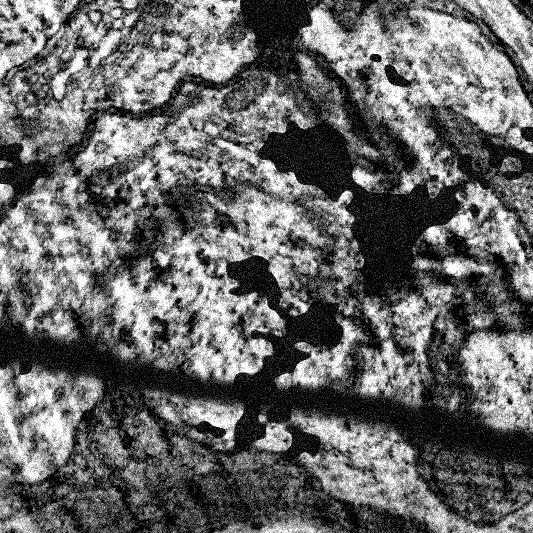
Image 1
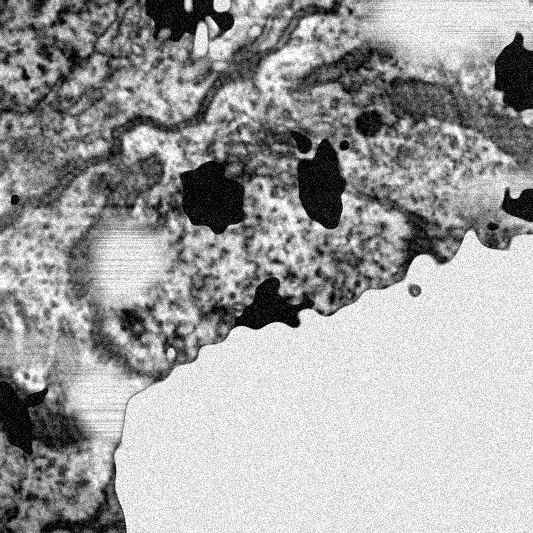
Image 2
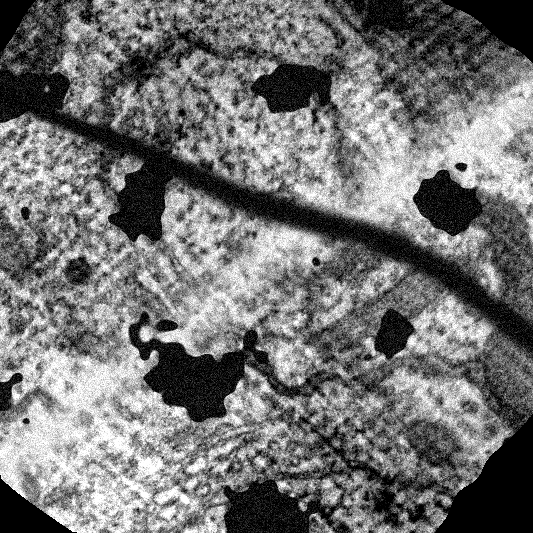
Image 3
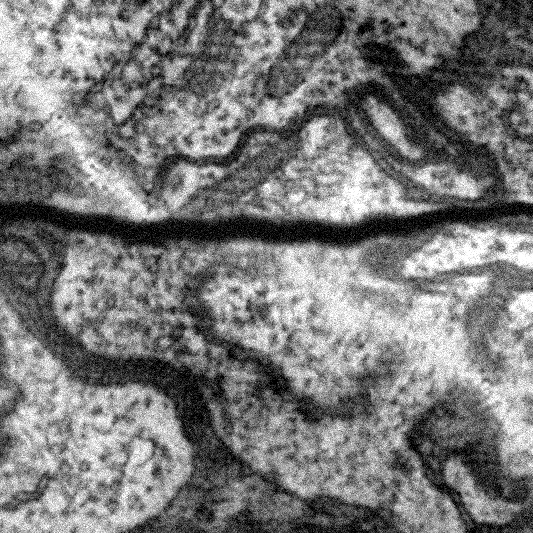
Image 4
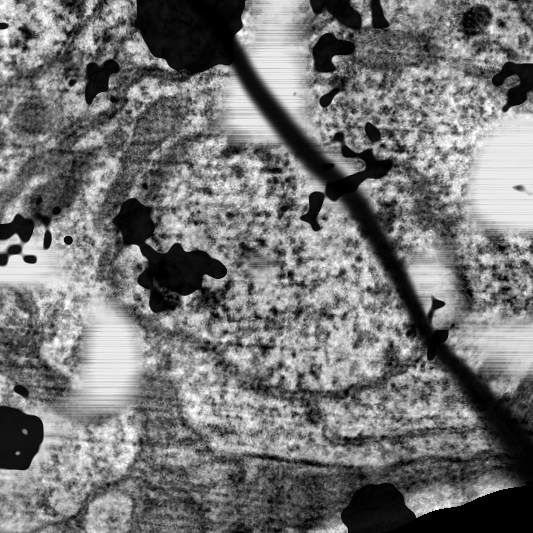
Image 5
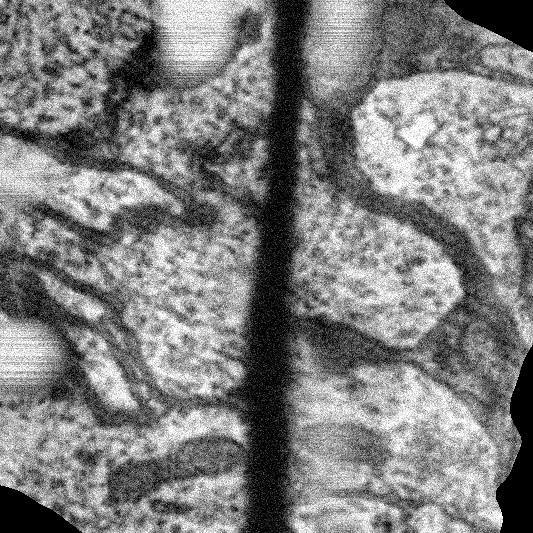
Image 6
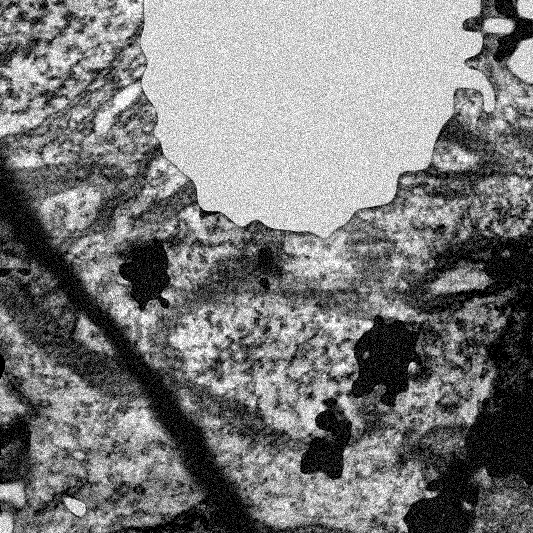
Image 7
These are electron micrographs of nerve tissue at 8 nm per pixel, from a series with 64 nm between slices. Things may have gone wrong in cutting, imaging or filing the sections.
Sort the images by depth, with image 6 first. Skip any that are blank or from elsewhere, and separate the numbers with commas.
6, 4, 7, 1, 3, 2, 5

